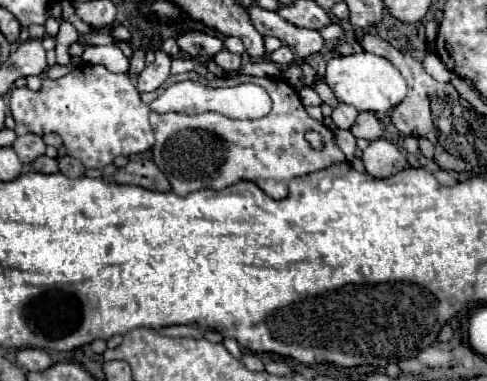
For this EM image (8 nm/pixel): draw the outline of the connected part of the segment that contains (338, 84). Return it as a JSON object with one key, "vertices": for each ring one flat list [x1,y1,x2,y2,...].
{"vertices":[[356,53,348,57,334,57,326,67,326,83,338,97,338,101,356,107,358,111,374,111,378,115,390,113,398,103,404,101,408,85,400,71,384,57,374,53]]}

